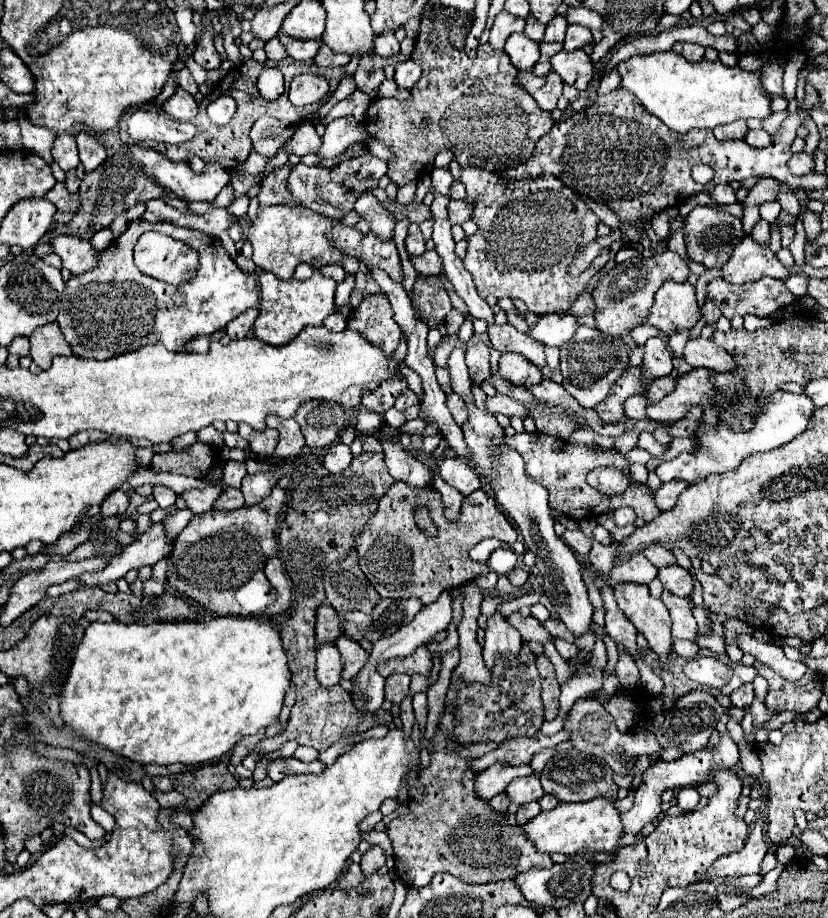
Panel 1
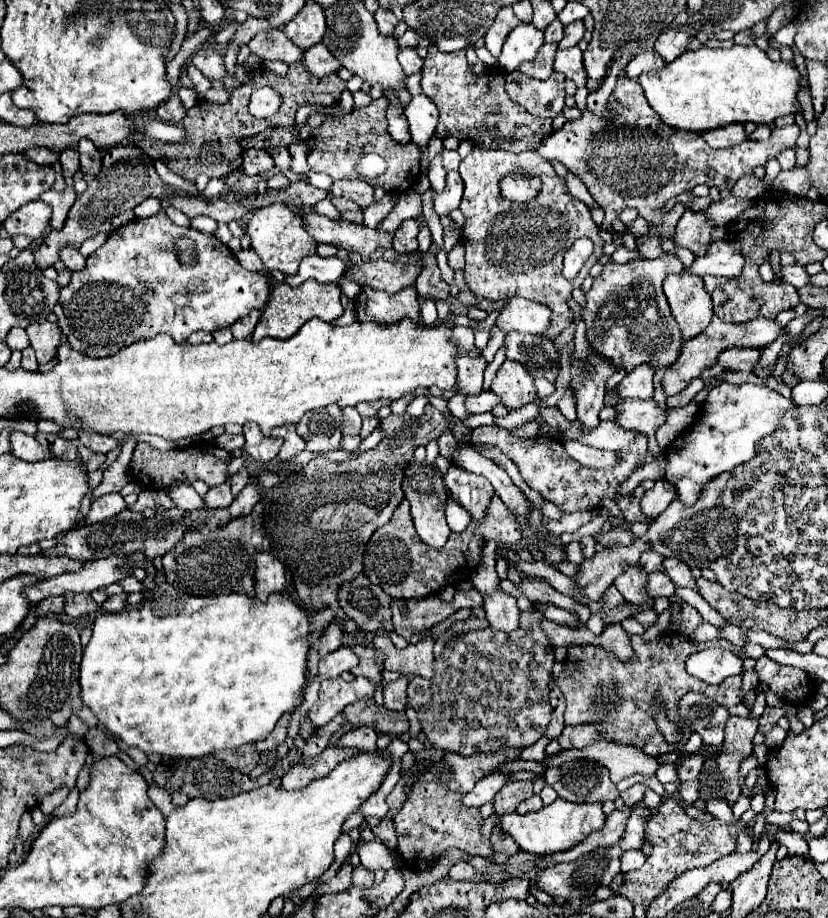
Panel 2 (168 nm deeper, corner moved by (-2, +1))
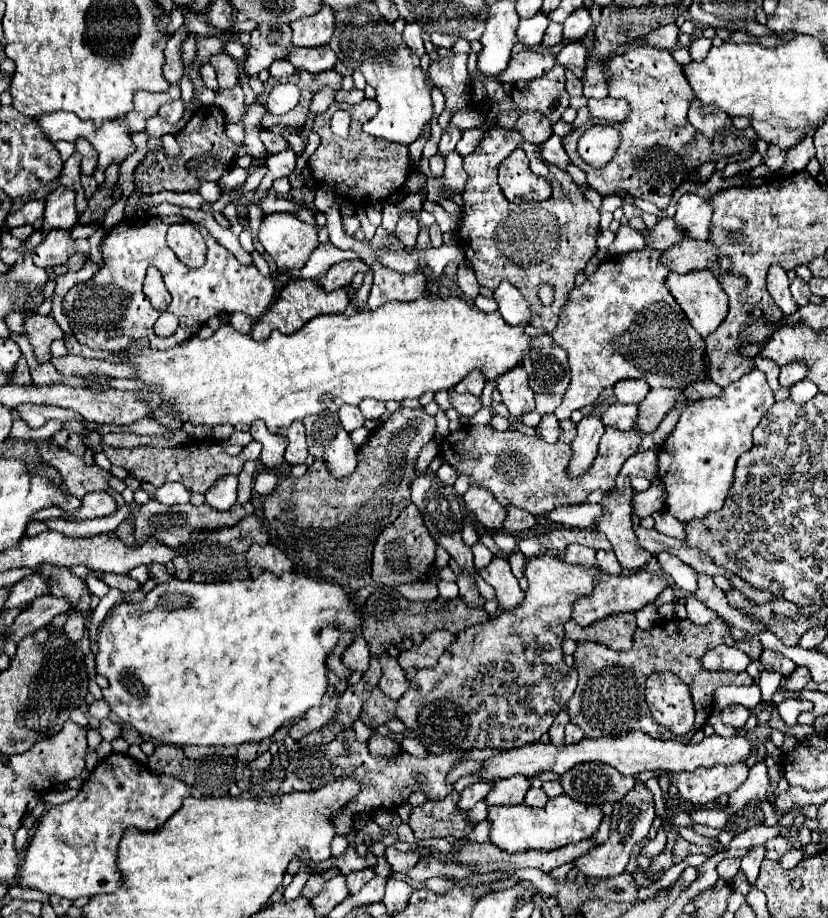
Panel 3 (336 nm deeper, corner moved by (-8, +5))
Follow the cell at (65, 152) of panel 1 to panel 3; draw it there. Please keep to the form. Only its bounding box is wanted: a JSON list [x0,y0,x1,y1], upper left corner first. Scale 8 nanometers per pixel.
[60,154,80,192]

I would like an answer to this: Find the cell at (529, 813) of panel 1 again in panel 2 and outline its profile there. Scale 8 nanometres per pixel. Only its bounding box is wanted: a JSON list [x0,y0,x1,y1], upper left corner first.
[516,796,544,814]

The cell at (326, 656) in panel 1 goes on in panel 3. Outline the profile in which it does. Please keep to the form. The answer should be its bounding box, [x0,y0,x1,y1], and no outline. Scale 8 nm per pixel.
[342,636,370,672]

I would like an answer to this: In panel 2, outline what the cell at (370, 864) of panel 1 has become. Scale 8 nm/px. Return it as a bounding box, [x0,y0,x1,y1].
[352,864,374,888]

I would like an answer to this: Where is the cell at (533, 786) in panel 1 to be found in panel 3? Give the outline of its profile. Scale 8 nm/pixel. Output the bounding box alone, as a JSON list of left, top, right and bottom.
[486,776,530,806]

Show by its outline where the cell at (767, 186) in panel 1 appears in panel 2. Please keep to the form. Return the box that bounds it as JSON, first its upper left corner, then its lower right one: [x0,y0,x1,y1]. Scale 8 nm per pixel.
[704,196,754,226]

